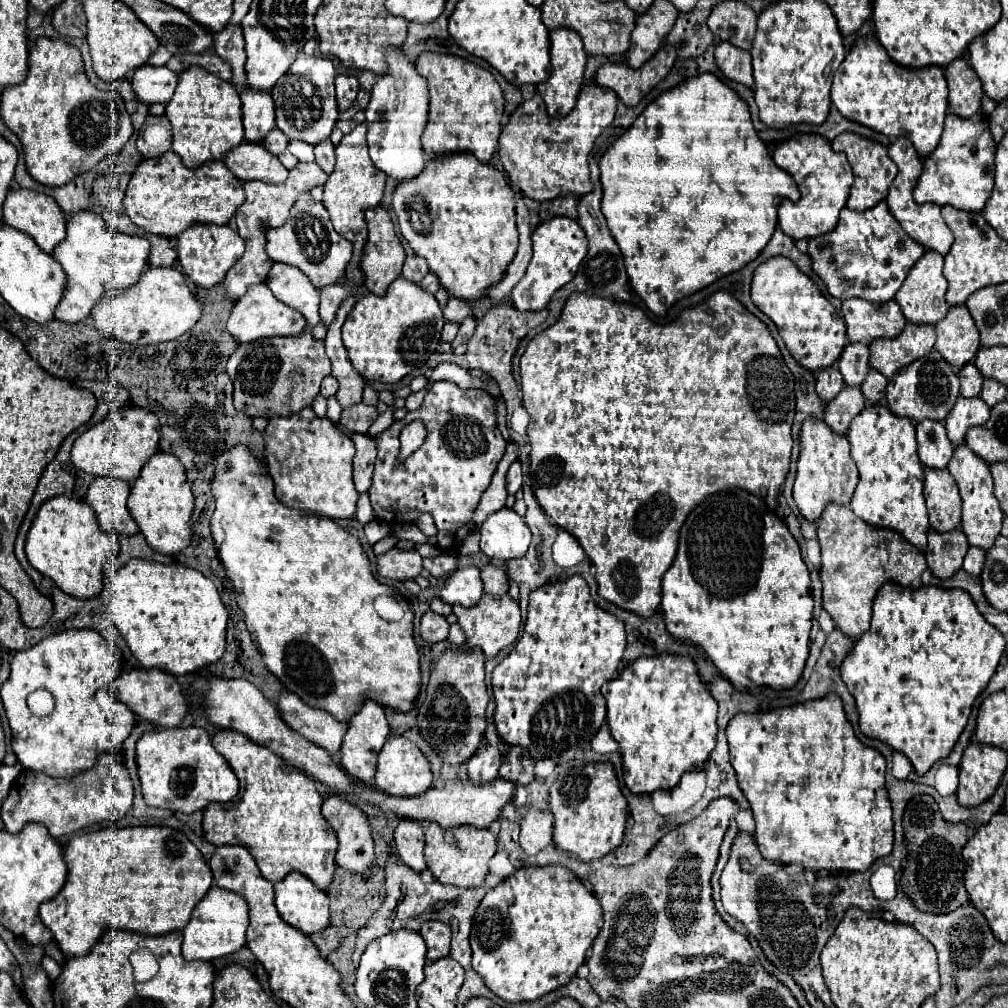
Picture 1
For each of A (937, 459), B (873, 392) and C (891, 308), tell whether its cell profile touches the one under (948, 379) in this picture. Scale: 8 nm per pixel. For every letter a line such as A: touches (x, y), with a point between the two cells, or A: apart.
A: touches (930, 418)
B: touches (884, 391)
C: apart

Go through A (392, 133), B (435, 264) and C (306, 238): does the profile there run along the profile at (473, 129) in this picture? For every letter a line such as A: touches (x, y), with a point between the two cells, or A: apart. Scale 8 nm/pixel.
A: touches (428, 107)
B: touches (461, 152)
C: apart

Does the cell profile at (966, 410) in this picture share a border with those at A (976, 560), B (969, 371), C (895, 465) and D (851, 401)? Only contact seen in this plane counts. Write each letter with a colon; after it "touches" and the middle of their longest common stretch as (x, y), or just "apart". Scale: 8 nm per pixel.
A: apart
B: touches (969, 397)
C: apart
D: apart

